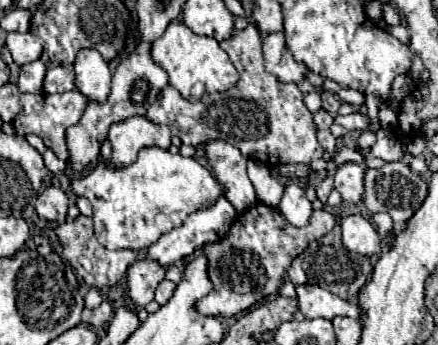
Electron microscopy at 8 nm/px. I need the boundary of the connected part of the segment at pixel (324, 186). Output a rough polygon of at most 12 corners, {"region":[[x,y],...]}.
{"region":[[327,176],[315,187],[317,198],[324,204],[334,189],[333,177]]}

